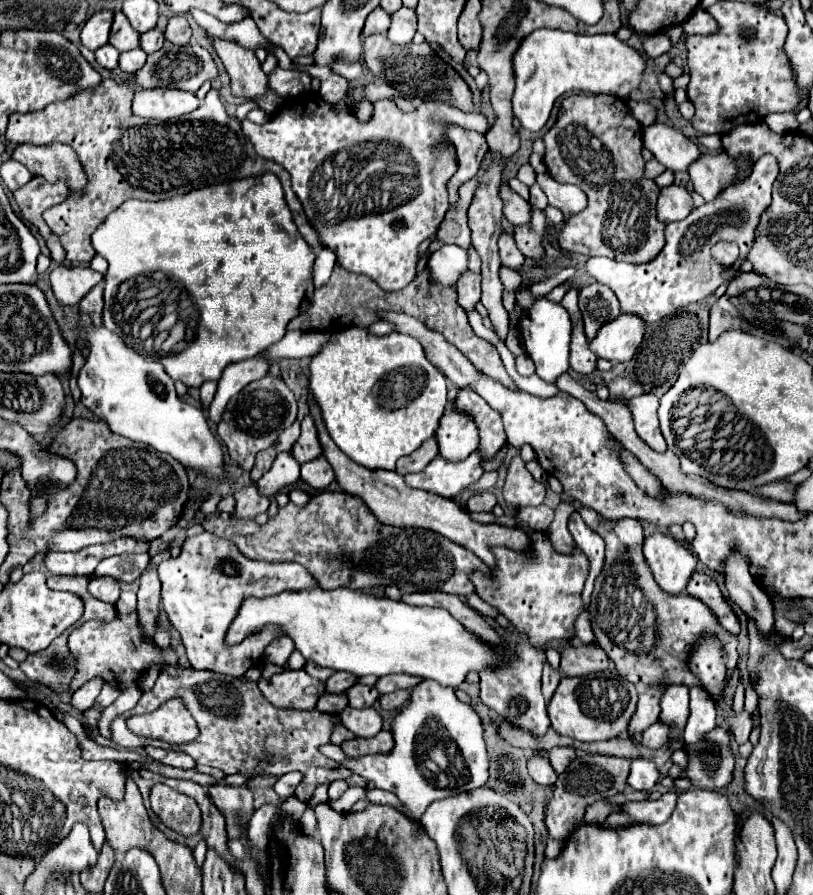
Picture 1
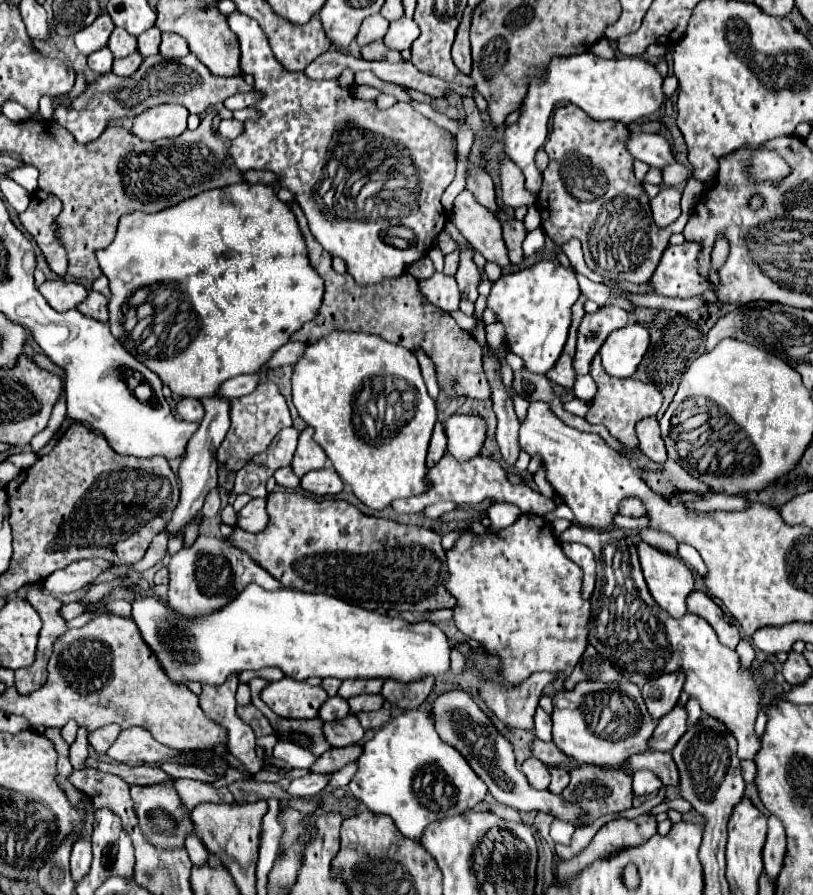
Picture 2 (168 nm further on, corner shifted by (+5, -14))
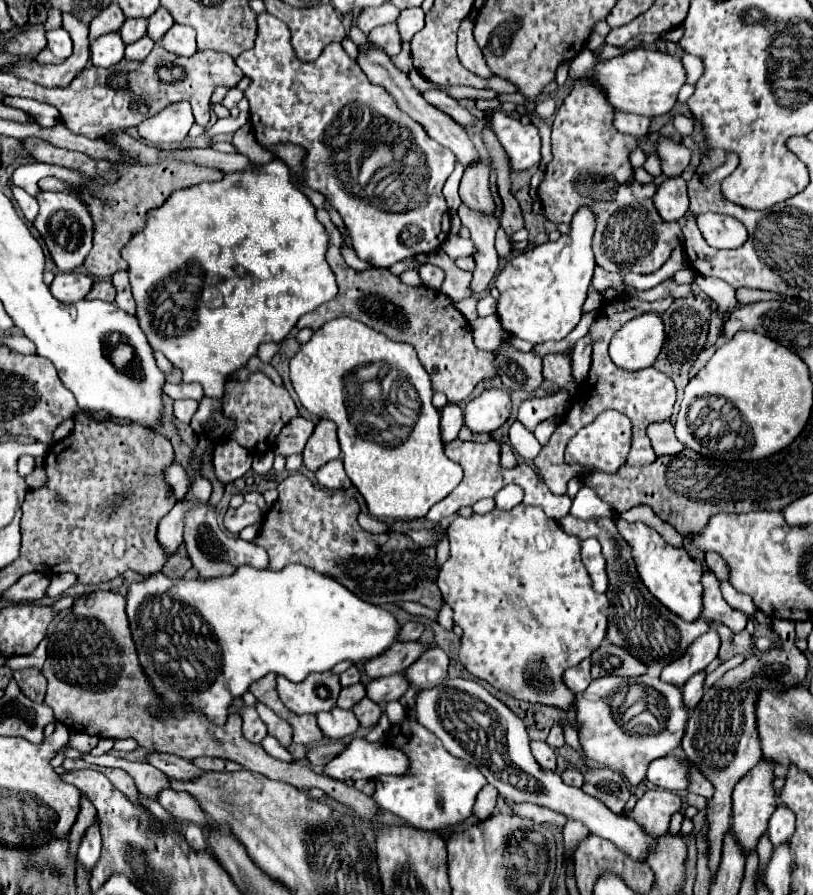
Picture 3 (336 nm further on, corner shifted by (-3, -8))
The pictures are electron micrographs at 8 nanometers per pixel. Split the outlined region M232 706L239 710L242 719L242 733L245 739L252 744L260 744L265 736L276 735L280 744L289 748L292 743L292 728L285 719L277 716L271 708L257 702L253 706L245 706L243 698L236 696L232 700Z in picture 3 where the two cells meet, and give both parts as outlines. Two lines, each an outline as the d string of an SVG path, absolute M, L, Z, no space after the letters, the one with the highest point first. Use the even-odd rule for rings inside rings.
M236 696L232 700L232 706L239 710L244 738L252 742L252 744L260 744L269 733L267 725L259 717L257 710L253 706L245 706L243 698L240 696Z
M257 702L255 709L261 720L267 725L268 733L270 735L276 735L280 744L285 748L289 748L289 745L292 743L291 725L289 725L285 719L277 716L271 708L268 708L268 706L261 702Z

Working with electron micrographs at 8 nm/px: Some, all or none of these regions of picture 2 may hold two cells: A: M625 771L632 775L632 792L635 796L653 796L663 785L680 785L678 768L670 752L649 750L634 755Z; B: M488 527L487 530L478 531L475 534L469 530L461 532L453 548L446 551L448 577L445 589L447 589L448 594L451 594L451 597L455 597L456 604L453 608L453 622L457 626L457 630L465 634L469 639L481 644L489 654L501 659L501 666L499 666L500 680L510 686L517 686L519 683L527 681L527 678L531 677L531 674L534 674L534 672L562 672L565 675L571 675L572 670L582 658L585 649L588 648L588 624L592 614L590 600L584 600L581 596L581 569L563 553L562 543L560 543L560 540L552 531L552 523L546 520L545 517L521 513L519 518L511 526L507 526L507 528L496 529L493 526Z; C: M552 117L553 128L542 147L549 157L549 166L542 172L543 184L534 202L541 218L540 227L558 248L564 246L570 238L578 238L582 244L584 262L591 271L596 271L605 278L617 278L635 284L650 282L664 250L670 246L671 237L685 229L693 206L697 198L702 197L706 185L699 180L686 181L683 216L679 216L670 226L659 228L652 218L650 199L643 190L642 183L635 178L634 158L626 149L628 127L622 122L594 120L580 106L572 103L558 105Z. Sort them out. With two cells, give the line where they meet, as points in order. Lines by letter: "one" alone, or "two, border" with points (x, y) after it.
A: two, border (631, 774), (637, 769), (650, 769), (663, 784)
B: one
C: one

